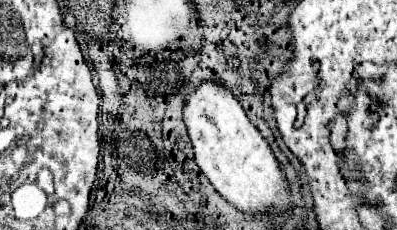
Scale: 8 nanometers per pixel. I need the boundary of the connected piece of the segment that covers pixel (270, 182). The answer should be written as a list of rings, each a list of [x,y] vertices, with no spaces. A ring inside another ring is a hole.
[[[214,76],[200,80],[184,100],[182,118],[194,146],[196,164],[230,204],[238,210],[254,212],[274,208],[284,214],[288,210],[290,190],[286,190],[286,180],[282,178],[282,170],[278,170],[276,156],[222,80]]]

